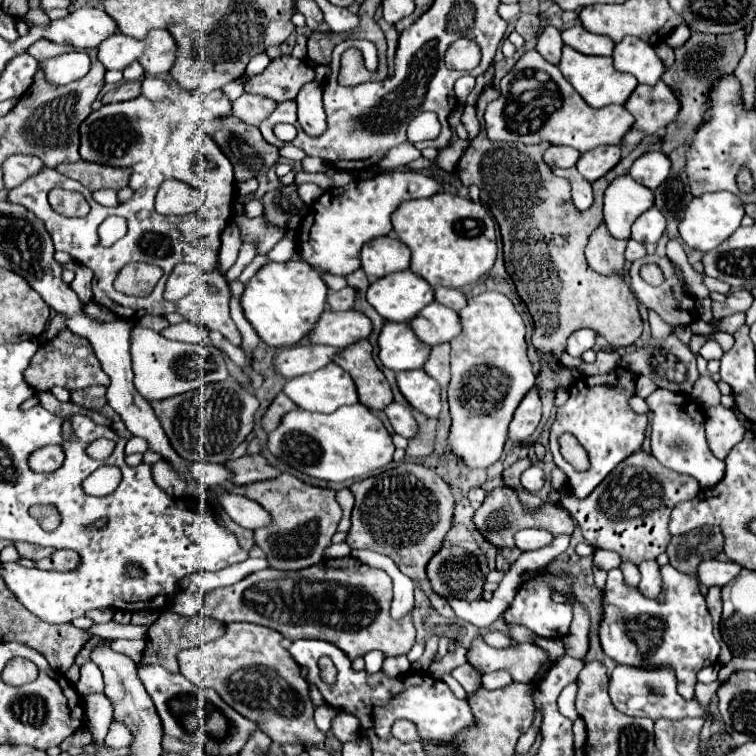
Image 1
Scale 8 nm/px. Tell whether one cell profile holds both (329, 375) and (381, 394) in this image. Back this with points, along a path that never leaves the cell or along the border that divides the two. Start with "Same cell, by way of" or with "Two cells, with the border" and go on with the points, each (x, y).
Two cells, with the border (333, 363), (346, 370), (352, 377), (352, 380), (354, 380), (359, 403)

